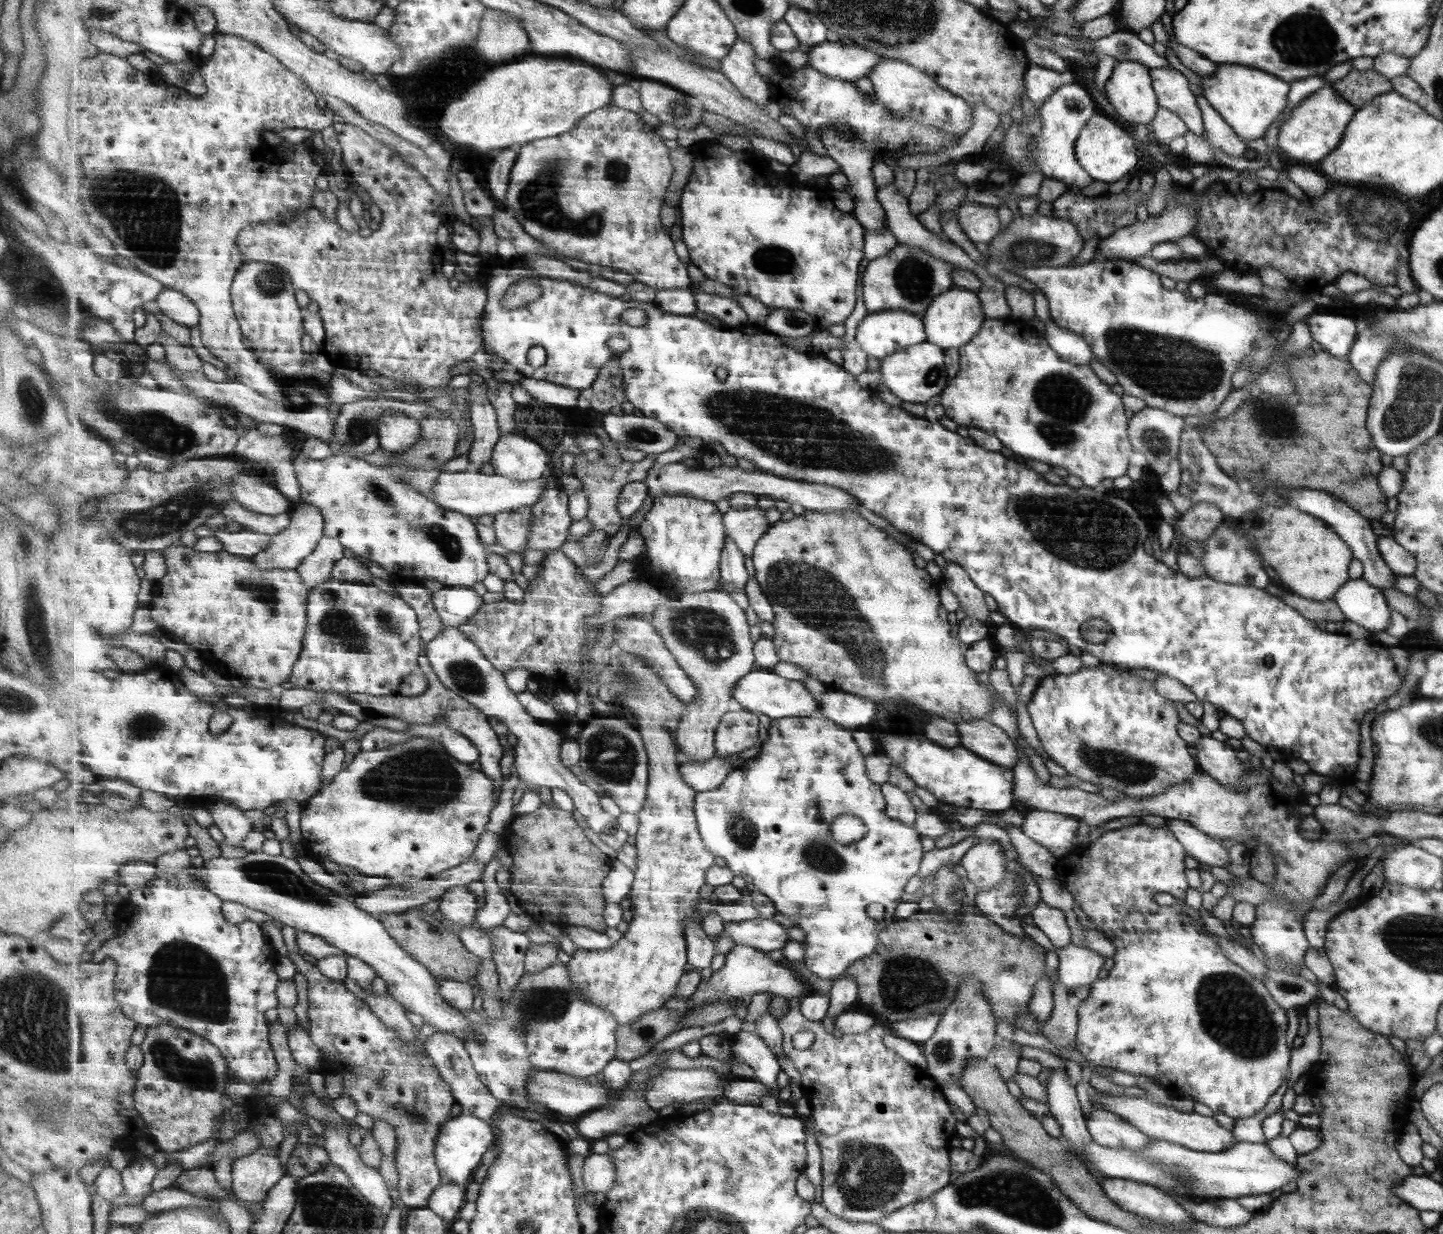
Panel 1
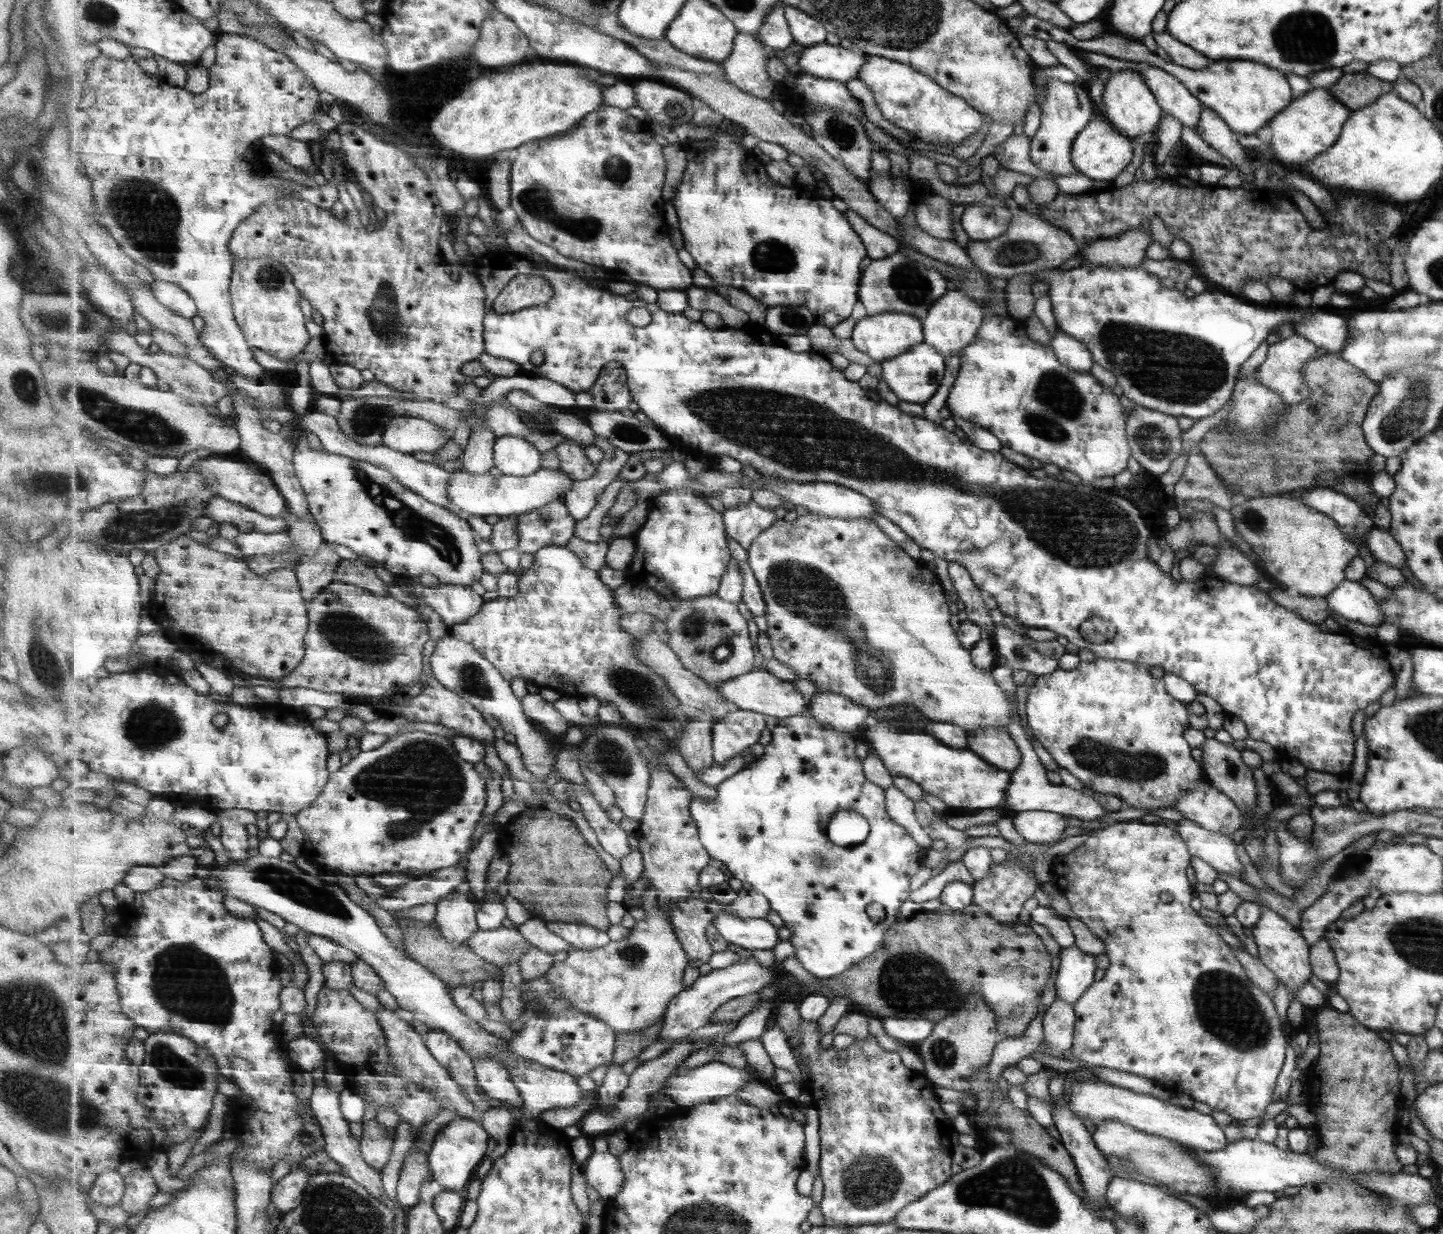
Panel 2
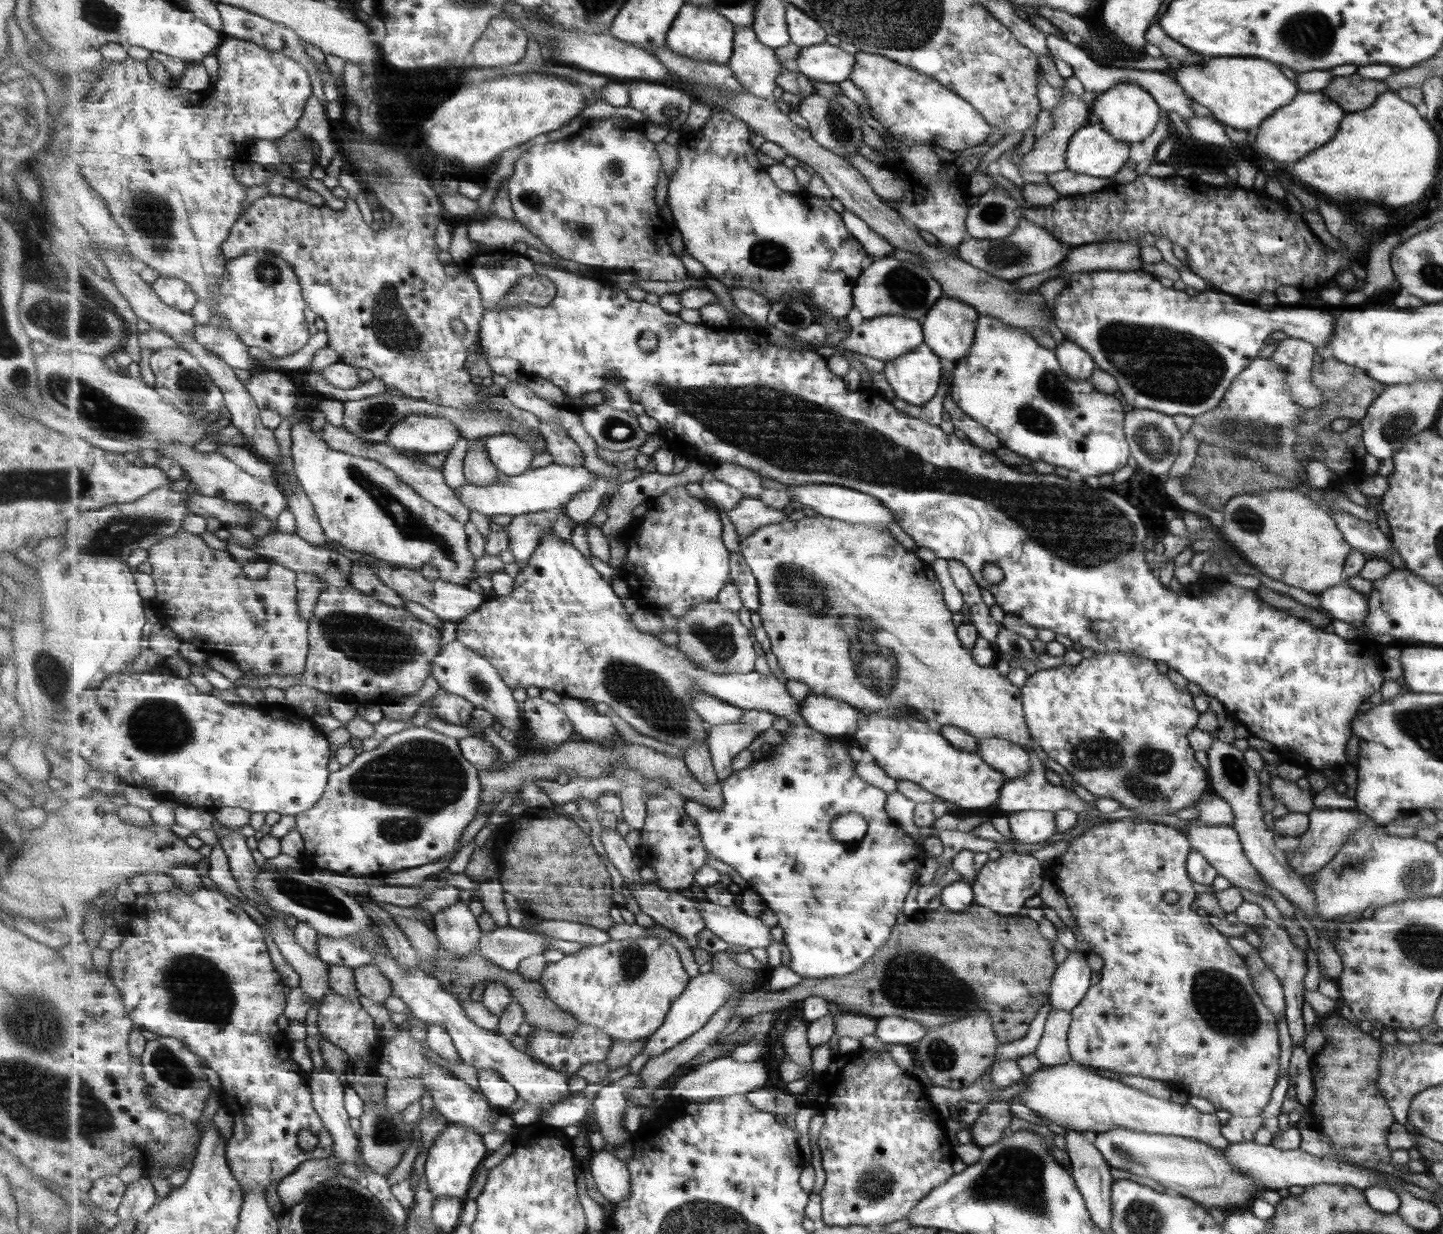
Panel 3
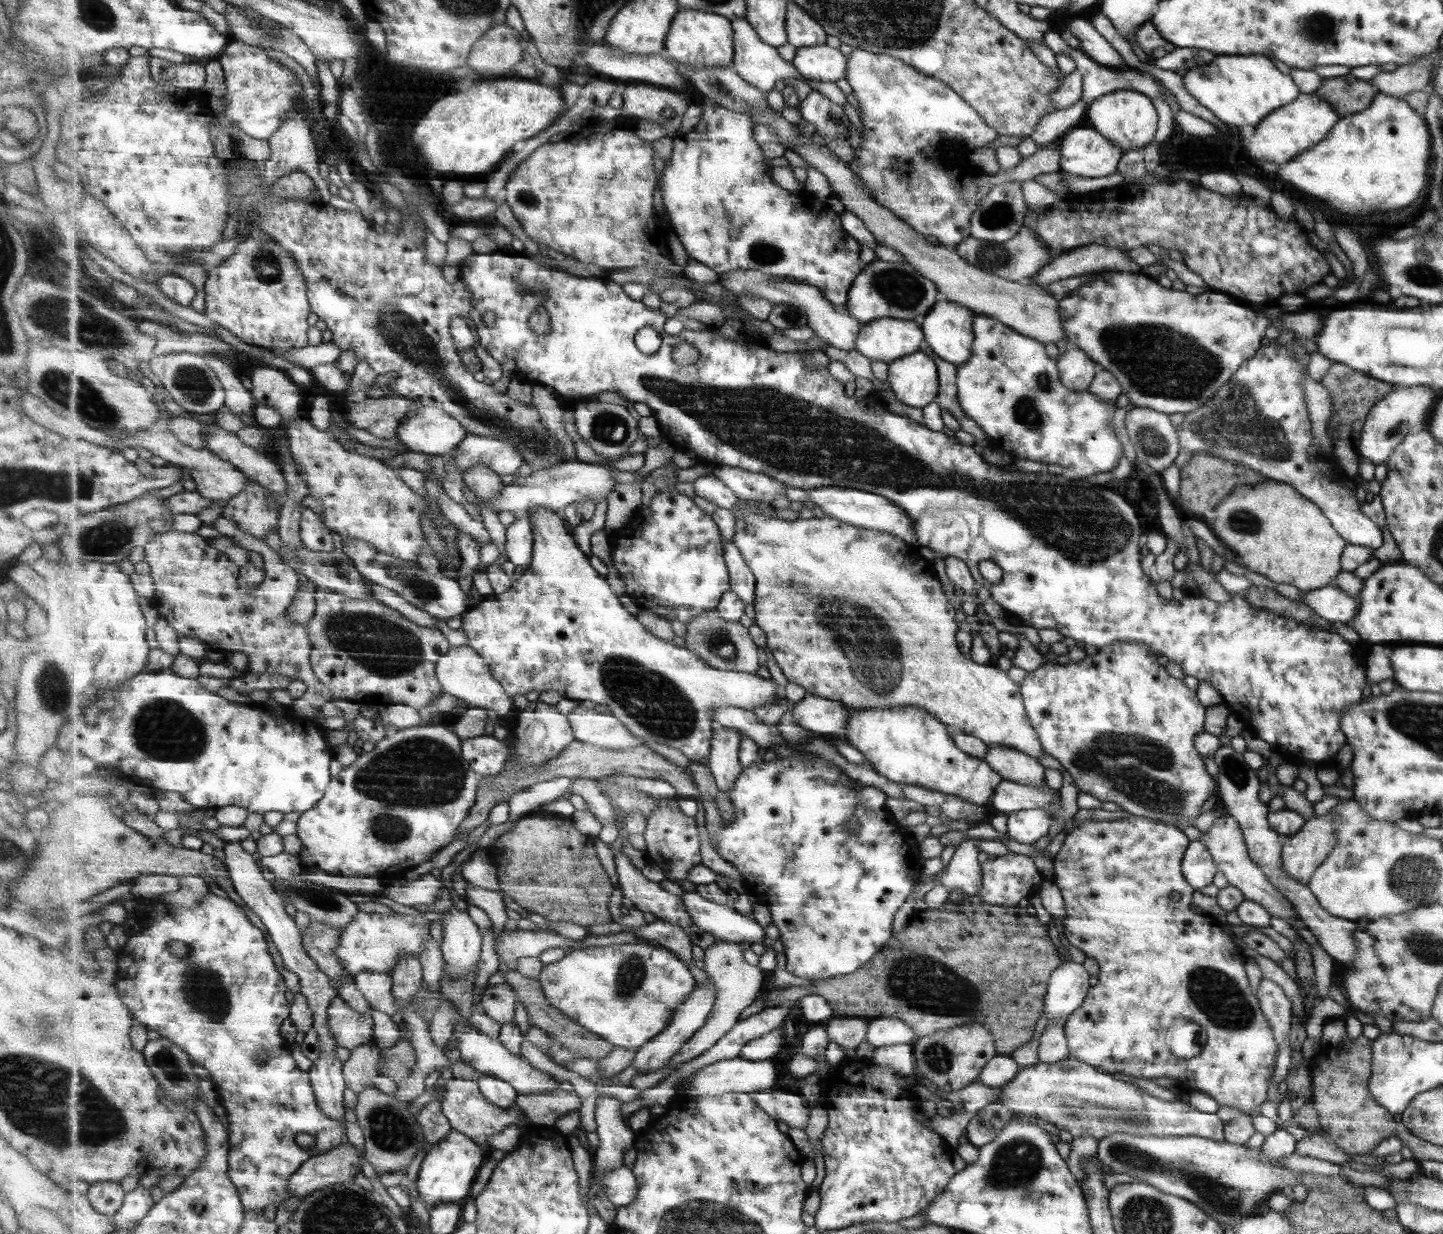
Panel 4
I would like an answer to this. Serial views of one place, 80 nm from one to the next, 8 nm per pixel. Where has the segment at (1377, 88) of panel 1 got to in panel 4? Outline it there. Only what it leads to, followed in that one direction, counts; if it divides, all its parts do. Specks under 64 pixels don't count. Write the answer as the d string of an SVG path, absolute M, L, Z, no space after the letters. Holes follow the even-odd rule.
M1347 73L1340 77L1321 78L1313 93L1329 102L1338 118L1343 118L1367 109L1378 92L1372 83L1357 80Z

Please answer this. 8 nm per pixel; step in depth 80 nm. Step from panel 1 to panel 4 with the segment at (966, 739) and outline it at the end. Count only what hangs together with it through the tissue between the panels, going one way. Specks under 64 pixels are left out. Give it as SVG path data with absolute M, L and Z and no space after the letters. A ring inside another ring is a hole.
M987 746L984 761L1005 781L1025 786L1044 784L1043 767L1031 755L1007 746Z

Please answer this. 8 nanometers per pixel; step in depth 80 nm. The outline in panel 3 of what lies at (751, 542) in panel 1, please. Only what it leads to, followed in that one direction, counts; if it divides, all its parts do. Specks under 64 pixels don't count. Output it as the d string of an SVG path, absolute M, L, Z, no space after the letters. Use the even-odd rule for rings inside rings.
M751 498L741 500L737 508L727 513L740 538L753 534L760 526L784 521L788 515Z

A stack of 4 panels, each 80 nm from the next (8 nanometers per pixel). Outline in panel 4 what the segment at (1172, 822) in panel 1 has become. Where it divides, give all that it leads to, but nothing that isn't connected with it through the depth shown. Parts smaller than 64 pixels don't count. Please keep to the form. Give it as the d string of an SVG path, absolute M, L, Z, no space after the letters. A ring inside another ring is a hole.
M1227 814L1225 817L1216 818L1208 831L1205 833L1200 832L1198 841L1207 848L1209 856L1211 856L1211 860L1213 860L1213 864L1215 864L1216 871L1221 872L1221 874L1225 876L1228 885L1242 892L1244 900L1259 903L1271 917L1281 919L1281 921L1289 925L1295 923L1295 921L1299 921L1295 910L1291 908L1291 904L1281 896L1282 894L1279 891L1275 890L1275 888L1267 882L1267 878L1263 876L1261 868L1257 868L1257 866L1249 860L1241 829L1237 821L1231 815Z

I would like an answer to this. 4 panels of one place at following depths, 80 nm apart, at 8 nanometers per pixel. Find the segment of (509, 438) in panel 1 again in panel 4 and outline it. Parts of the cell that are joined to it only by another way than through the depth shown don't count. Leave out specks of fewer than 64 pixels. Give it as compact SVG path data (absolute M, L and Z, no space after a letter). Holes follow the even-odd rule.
M468 434L464 442L452 453L454 466L464 472L477 466L486 464L493 472L501 476L516 475L519 466L525 464L524 455L511 443L501 439L481 437Z

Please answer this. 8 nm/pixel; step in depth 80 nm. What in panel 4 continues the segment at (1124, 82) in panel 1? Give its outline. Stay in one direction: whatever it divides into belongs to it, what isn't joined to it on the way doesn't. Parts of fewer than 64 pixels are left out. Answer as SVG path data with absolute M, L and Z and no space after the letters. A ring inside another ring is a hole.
M1116 90L1109 95L1096 98L1085 108L1085 118L1093 130L1099 131L1109 142L1115 143L1121 150L1137 150L1153 140L1157 118L1154 106L1147 100L1147 95L1135 90Z

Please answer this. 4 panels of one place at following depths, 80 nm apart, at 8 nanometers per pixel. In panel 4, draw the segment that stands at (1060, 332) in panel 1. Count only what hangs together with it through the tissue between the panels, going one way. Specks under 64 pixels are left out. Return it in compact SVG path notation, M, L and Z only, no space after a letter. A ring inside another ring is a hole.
M1068 345L1065 352L1057 356L1061 384L1069 388L1069 391L1087 391L1097 369L1092 359L1072 345Z

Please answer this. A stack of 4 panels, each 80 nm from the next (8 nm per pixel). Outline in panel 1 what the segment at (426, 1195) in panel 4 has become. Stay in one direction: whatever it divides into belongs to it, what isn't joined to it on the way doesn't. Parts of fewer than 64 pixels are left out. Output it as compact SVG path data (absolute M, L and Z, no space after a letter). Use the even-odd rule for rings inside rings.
M463 1112L443 1124L436 1140L436 1163L446 1181L467 1190L467 1185L474 1182L474 1175L482 1165L483 1154L487 1154L495 1144L495 1134L490 1122L483 1121L472 1114Z

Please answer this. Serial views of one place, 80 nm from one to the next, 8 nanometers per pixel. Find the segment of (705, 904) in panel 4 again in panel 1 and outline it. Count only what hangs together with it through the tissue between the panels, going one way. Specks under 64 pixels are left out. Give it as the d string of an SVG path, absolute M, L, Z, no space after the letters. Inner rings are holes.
M755 919L745 922L724 922L723 931L735 944L746 944L757 950L781 950L787 944L787 928L772 919Z

